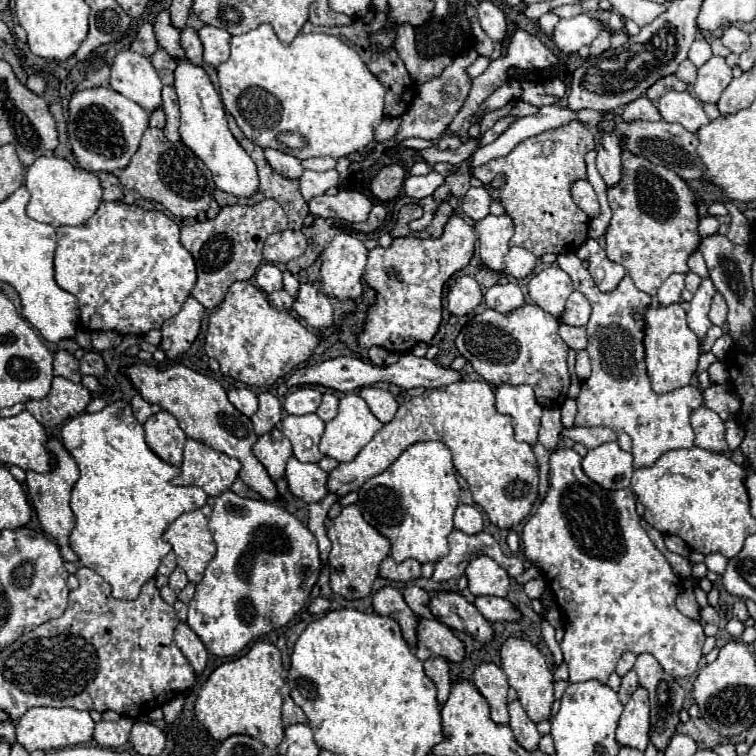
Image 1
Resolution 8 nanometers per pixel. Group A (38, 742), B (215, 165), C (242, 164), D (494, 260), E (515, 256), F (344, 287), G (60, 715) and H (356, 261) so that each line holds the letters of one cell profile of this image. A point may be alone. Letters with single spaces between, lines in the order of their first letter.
A G
B C
D
E
F H

